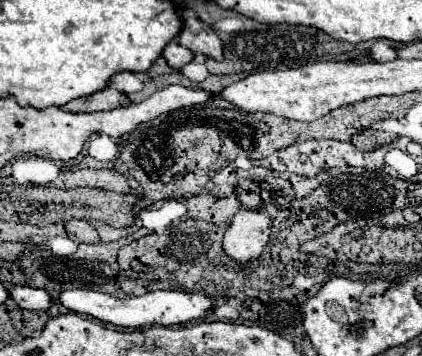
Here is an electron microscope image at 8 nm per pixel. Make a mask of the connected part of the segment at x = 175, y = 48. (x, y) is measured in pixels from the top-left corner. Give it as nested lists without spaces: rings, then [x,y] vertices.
[[[172,41],[172,43],[168,43],[166,49],[164,49],[164,59],[166,59],[166,63],[168,63],[172,69],[180,69],[180,67],[184,67],[186,63],[190,63],[190,61],[194,59],[194,53],[188,51],[186,47],[182,47],[180,43]]]

